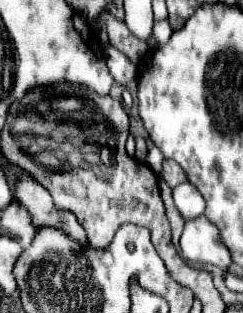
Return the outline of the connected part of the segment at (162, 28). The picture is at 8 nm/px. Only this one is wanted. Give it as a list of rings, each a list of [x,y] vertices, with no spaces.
[[[167,20],[155,22],[155,26],[153,26],[153,36],[159,40],[159,44],[165,44],[171,34],[173,34],[173,30],[171,30],[171,26],[169,26]]]

